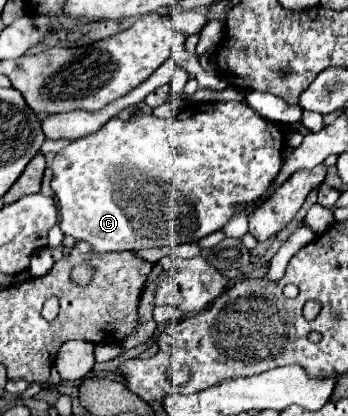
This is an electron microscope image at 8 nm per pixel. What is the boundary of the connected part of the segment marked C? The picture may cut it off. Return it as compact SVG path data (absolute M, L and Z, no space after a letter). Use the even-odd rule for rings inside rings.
M190 102L186 104L174 118L164 120L156 116L142 116L130 122L124 122L120 118L108 120L98 132L88 134L84 138L74 140L70 146L60 150L52 164L52 190L60 204L60 228L64 234L74 236L76 240L86 240L94 246L96 252L122 252L122 250L142 250L142 248L154 248L154 246L178 246L184 242L198 242L200 238L220 230L230 218L232 218L232 206L238 202L250 202L264 194L264 190L270 186L272 178L278 176L282 168L282 148L284 148L284 134L278 128L278 124L262 118L256 110L252 110L246 102Z

